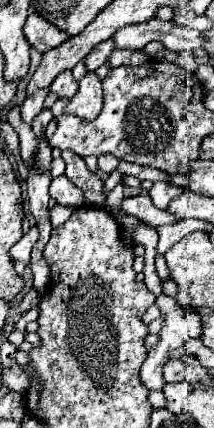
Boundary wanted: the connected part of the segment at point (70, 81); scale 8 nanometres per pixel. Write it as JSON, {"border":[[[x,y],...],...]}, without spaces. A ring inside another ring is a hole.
{"border":[[[64,70],[60,76],[56,76],[56,80],[50,84],[50,92],[54,92],[60,98],[70,98],[74,96],[78,90],[78,82],[72,78],[70,70]]]}

